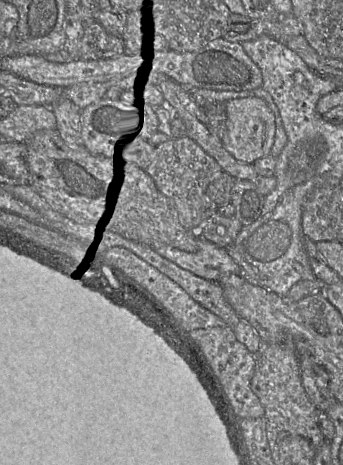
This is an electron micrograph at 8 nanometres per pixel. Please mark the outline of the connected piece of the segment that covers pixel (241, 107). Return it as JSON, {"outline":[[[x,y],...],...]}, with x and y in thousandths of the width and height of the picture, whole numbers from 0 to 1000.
{"outline":[[[755,209],[685,211],[656,222],[662,284],[650,312],[685,342],[717,353],[790,333],[805,292],[802,247],[773,215]]]}

